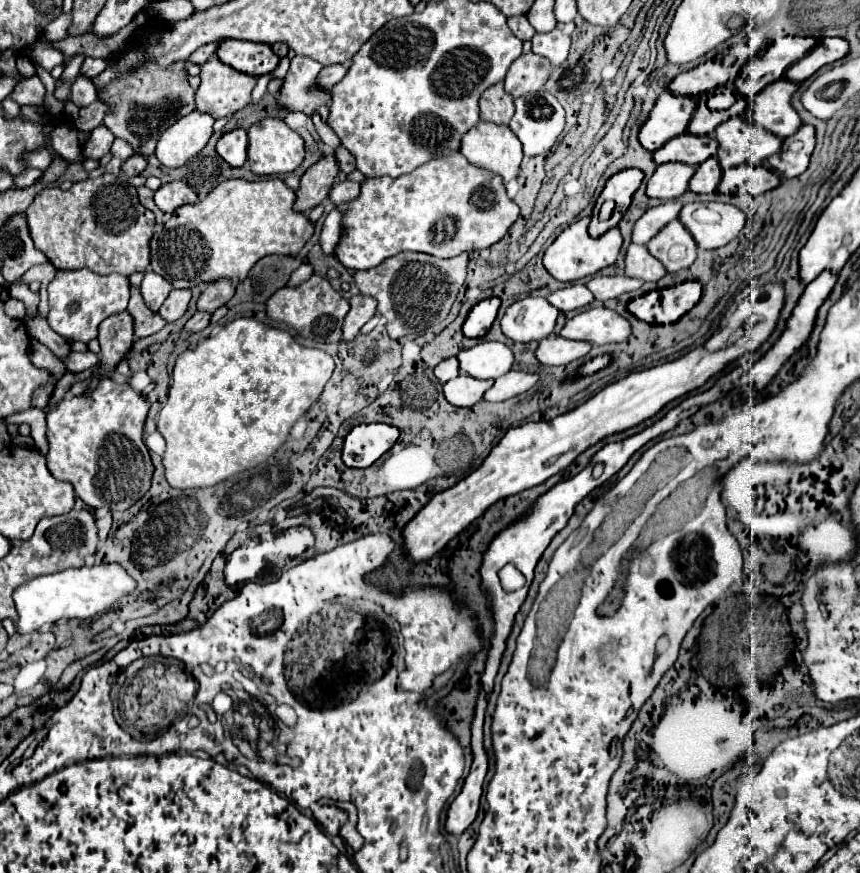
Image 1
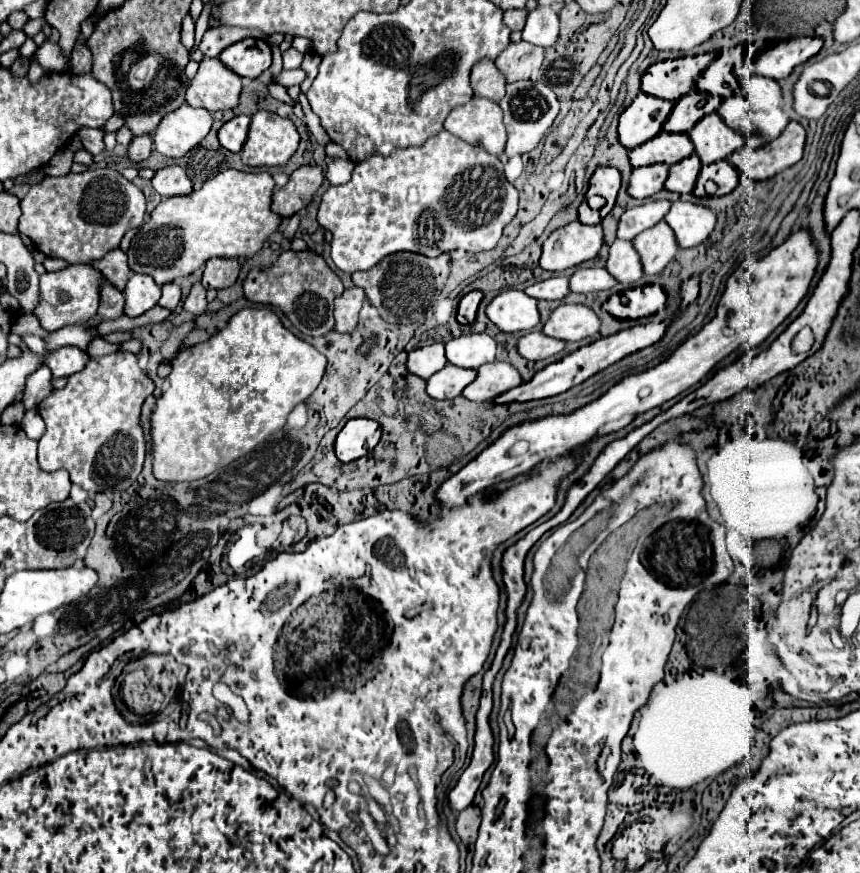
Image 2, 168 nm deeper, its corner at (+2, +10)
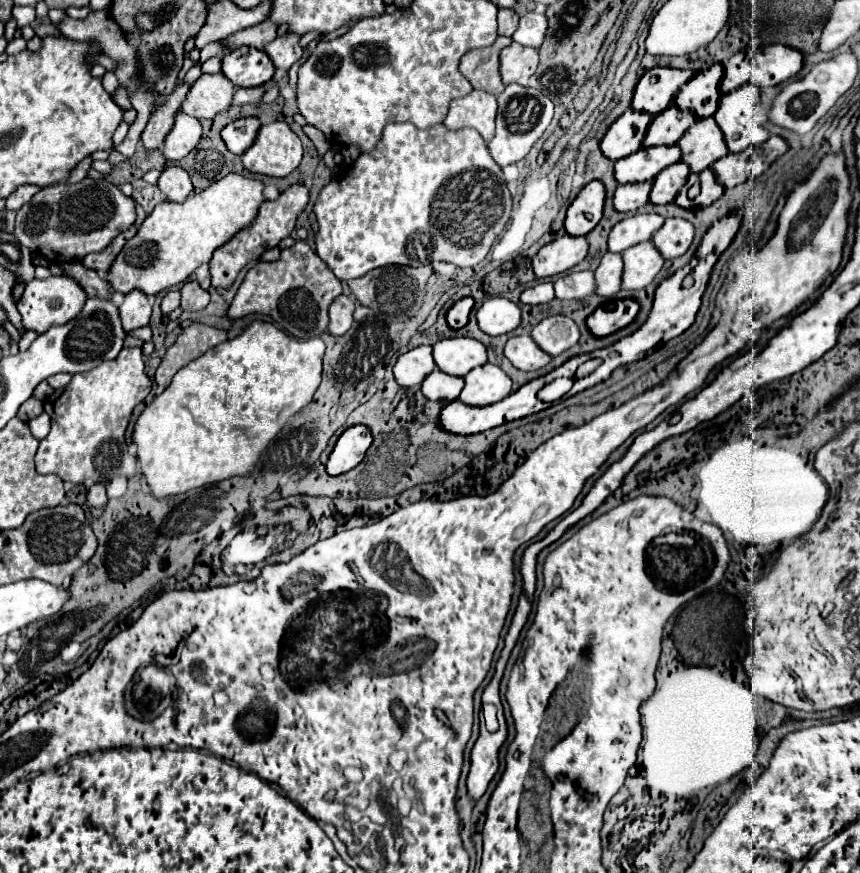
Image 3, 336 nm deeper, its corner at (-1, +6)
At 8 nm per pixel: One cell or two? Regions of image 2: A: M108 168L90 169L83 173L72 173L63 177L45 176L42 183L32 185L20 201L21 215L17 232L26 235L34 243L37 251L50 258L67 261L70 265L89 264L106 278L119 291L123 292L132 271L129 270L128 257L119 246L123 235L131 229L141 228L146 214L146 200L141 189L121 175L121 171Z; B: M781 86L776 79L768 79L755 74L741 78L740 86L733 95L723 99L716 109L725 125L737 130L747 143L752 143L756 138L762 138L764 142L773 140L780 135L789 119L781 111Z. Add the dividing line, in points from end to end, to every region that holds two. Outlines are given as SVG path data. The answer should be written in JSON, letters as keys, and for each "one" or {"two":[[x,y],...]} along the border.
{"A":{"two":[[118,248],[116,247],[99,259],[91,260],[88,263]]},"B":"one"}

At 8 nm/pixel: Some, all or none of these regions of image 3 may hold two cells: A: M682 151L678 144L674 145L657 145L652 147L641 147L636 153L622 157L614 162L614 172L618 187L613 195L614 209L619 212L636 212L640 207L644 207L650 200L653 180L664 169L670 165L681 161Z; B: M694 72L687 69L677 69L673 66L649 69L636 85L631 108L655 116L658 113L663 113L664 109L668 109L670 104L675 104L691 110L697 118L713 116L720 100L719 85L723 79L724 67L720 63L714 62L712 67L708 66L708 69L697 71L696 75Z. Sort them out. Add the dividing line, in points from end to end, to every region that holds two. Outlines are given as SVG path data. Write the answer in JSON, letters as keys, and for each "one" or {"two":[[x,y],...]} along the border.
{"A":{"two":[[652,181],[643,180],[619,184]]},"B":{"two":[[694,76],[675,95],[673,103]]}}

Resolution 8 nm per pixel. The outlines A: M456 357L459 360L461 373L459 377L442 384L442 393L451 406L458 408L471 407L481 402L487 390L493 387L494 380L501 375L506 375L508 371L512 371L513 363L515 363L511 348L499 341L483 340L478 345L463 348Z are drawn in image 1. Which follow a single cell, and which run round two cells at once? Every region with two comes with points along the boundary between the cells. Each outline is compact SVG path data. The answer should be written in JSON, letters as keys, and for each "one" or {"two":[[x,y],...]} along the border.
{"A":{"two":[[461,373],[467,373],[477,378],[494,379]]}}

